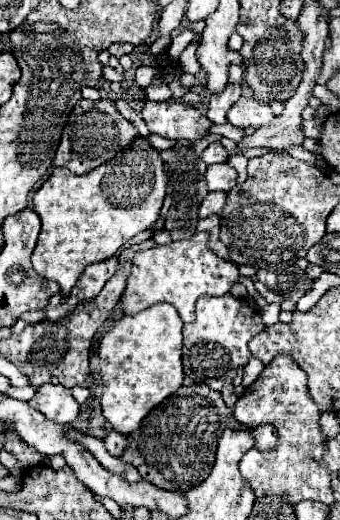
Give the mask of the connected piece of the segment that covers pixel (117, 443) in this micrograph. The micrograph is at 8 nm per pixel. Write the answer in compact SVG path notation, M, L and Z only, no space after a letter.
M112 432L106 436L106 450L112 454L112 456L122 456L122 452L126 450L128 446L128 440L126 436L118 434L118 432Z

